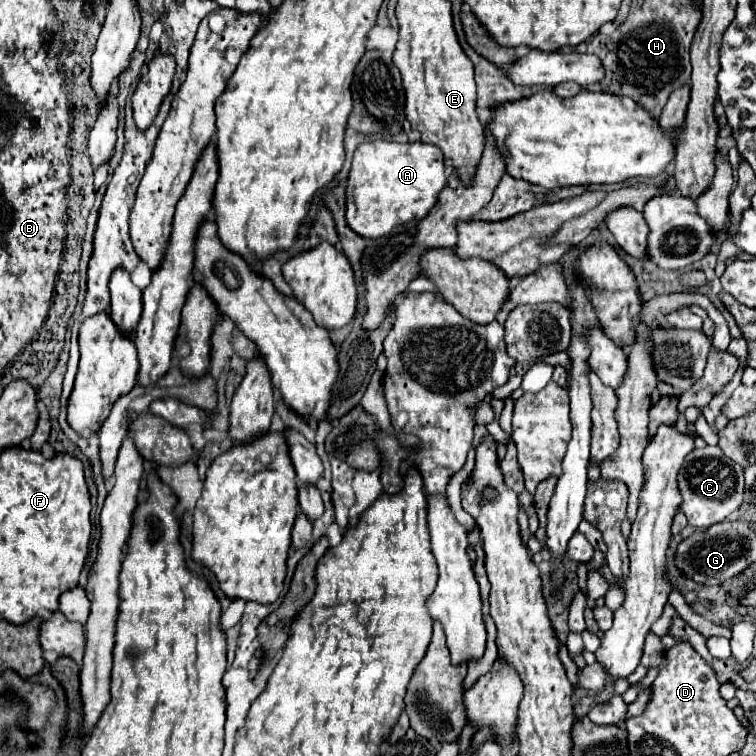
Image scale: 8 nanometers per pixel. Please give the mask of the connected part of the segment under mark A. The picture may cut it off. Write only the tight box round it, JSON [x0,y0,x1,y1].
[347,143,445,237]

